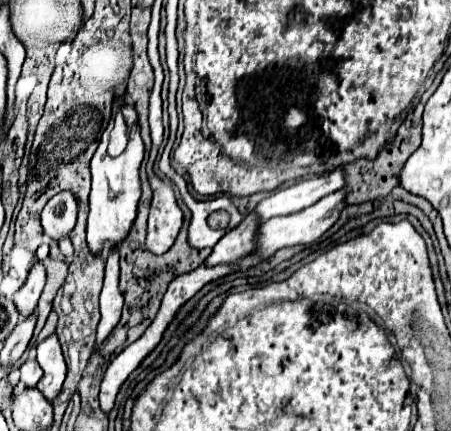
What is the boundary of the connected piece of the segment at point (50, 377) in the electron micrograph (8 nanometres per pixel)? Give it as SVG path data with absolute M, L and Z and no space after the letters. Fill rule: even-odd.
M56 333L38 343L38 357L36 359L44 371L44 375L36 387L42 391L42 395L48 401L52 401L60 393L64 377L66 377L66 363L62 357Z

